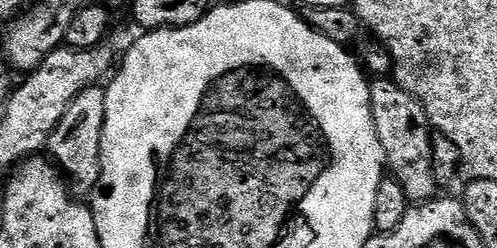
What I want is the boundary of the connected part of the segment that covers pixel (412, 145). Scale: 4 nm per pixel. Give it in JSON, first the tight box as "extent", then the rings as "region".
{"extent":[370,77,437,202],"region":[[[378,77],[370,83],[370,110],[391,176],[404,189],[411,202],[427,202],[432,199],[437,191],[436,183],[430,176],[430,129],[425,107],[409,91],[399,87],[393,78]]]}

